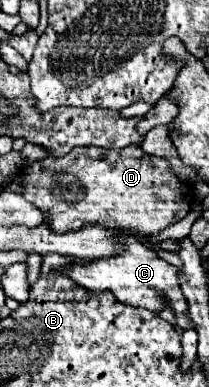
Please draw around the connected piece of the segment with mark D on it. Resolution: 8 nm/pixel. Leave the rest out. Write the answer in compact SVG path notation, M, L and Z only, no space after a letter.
M128 145L122 149L102 149L102 147L76 147L62 157L48 157L44 161L34 161L24 166L16 175L22 185L22 195L26 201L34 203L46 217L46 225L54 233L66 233L82 229L84 225L102 225L106 229L130 231L138 235L154 235L164 227L186 217L192 205L192 187L176 175L170 173L170 167L164 159L146 155L140 145Z

